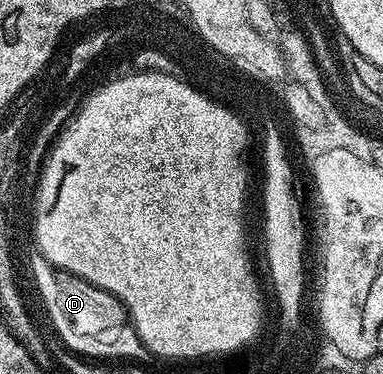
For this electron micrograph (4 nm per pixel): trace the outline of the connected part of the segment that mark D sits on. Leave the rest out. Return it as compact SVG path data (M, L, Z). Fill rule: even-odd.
M45 256L35 258L35 275L38 275L39 287L43 295L47 295L47 303L51 303L51 315L58 323L59 332L72 352L80 351L85 357L95 357L95 345L99 347L99 339L109 329L127 329L131 315L127 307L117 296L85 281L68 271L60 271Z

